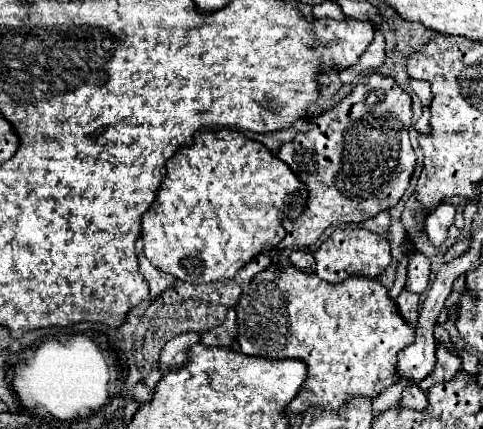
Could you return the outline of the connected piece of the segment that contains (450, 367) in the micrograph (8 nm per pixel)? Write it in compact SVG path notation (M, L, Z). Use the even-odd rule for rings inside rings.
M442 345L438 347L436 357L438 357L438 361L436 361L436 365L434 365L434 371L428 375L428 379L420 381L420 385L418 385L424 393L426 393L434 383L446 383L446 381L450 381L450 379L460 371L460 359L458 359L456 355L452 355L452 353L448 353Z

